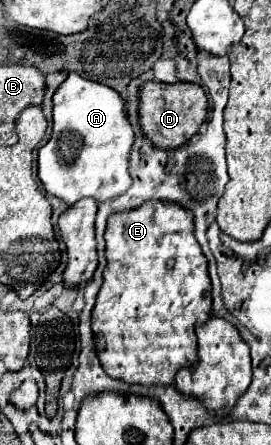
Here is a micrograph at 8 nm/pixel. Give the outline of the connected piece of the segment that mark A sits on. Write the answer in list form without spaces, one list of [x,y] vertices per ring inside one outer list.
[[[70,73],[54,93],[54,127],[48,143],[38,151],[38,177],[46,193],[60,197],[68,205],[84,197],[96,201],[114,199],[132,183],[128,175],[132,143],[134,129],[118,91]]]

